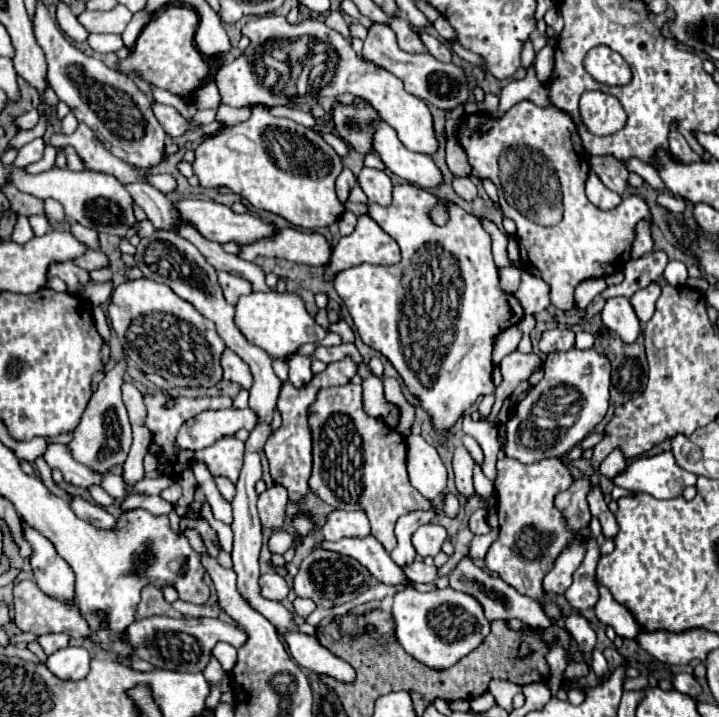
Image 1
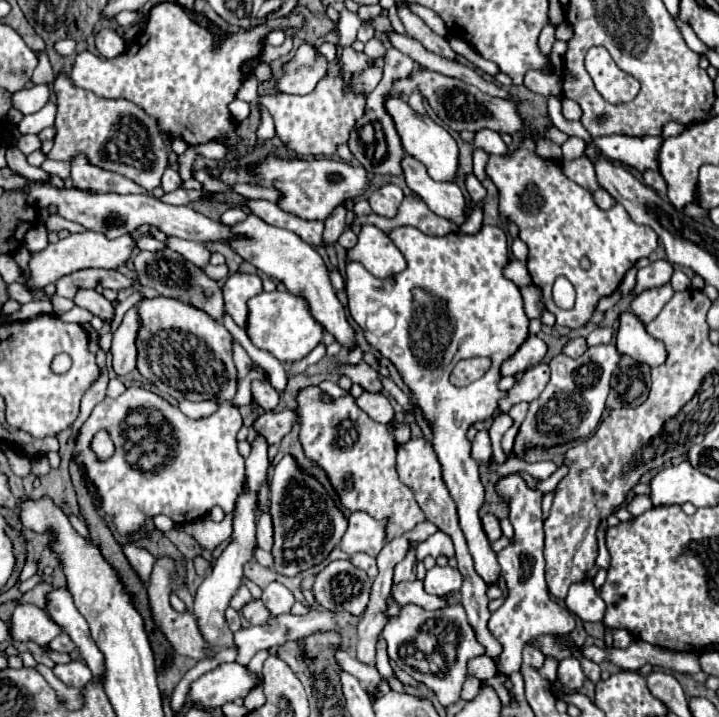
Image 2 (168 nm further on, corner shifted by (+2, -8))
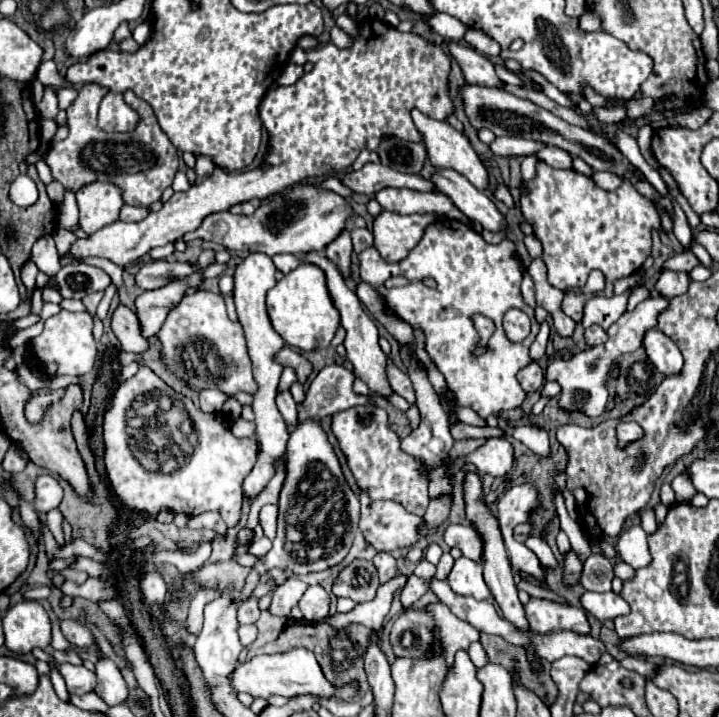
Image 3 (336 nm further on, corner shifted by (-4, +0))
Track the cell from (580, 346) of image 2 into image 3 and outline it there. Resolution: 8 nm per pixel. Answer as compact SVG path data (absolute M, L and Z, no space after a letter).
M591 326L591 328L585 330L585 342L587 342L589 346L603 344L605 338L607 338L607 332L605 332L603 328L599 328L599 326Z

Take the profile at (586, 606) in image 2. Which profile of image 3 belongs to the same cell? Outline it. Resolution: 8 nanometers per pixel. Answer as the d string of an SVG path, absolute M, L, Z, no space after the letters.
M583 592L581 606L601 622L603 620L613 620L613 618L629 612L629 604L615 592L605 592L605 594Z

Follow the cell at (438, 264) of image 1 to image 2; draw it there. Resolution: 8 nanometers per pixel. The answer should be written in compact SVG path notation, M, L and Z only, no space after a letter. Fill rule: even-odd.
M403 226L389 232L389 236L395 242L395 246L401 250L401 254L407 258L407 270L391 278L379 280L367 270L349 270L349 262L347 262L345 292L349 298L349 312L353 320L365 330L369 344L375 350L379 350L381 356L389 358L395 364L405 384L409 386L411 394L417 398L417 404L421 406L427 420L431 422L435 432L431 442L443 466L443 480L449 488L451 498L457 504L459 526L465 534L469 552L473 556L475 572L487 584L497 584L501 570L479 518L479 510L483 506L483 484L479 480L479 464L471 458L471 442L467 440L467 430L475 422L489 420L499 412L499 400L507 396L507 392L501 392L497 388L497 382L501 380L501 364L509 360L529 336L529 330L527 330L529 318L523 312L521 292L511 280L503 276L503 268L509 262L507 238L505 238L505 232L497 226L483 226L481 232L475 236L469 236L463 232L447 234L447 236L427 236L413 226ZM463 356L465 358L489 356L493 360L493 366L483 378L475 380L469 386L457 388L453 384L441 384L445 370L451 370L453 364Z

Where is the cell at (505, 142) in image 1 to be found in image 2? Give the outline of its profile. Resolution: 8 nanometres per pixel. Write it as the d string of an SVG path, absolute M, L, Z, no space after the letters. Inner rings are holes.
M527 134L521 148L513 154L489 156L487 176L499 188L499 212L503 222L515 222L519 226L519 238L529 246L527 268L533 284L543 292L545 306L557 316L557 324L581 328L595 312L597 302L619 288L625 272L633 268L639 258L647 258L657 248L657 234L649 226L635 224L621 204L615 204L611 210L595 206L591 192L571 182L557 162L539 158L533 148L535 138ZM583 256L591 260L589 270L579 266ZM557 276L565 276L577 290L577 300L571 310L557 308L551 298Z

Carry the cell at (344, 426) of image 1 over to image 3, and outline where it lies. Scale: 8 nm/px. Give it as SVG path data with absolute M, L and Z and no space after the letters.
M371 404L341 410L333 414L331 430L347 458L359 490L365 490L371 500L393 500L417 516L425 514L429 504L425 478L417 474L417 462L399 448L399 436L391 430L385 410Z

